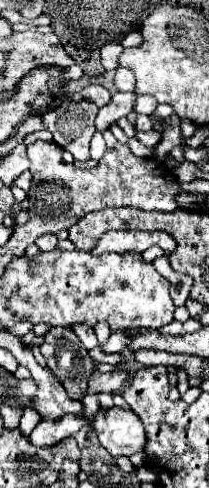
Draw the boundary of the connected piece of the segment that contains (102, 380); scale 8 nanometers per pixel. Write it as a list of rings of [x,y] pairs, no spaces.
[[[93,371],[91,375],[91,381],[89,381],[89,389],[87,393],[117,393],[117,391],[123,391],[125,383],[129,381],[129,373],[127,371],[113,371],[113,373],[99,373],[99,371]]]

